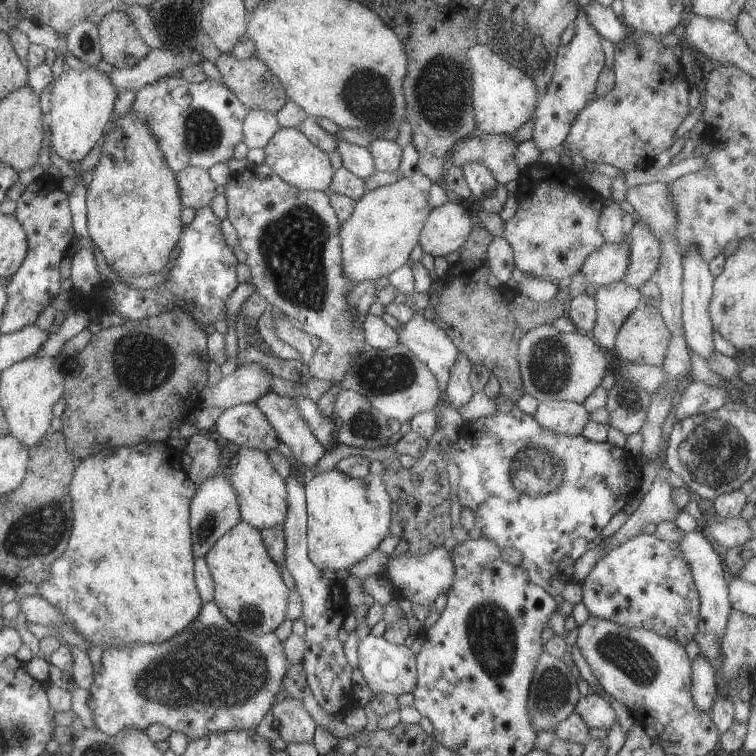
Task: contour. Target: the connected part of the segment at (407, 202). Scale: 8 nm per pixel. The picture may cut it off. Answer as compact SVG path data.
M417 168L410 176L401 178L392 184L386 184L384 186L372 189L370 192L364 193L364 196L356 201L356 206L352 216L350 216L348 220L341 222L340 227L340 240L342 240L342 270L344 272L344 276L347 276L350 280L353 280L356 283L361 283L362 281L375 282L384 276L388 277L389 274L394 272L394 270L398 270L401 266L408 264L408 258L410 258L412 250L416 244L419 244L419 234L422 232L424 224L426 224L426 218L428 218L428 216L430 216L430 212L432 212L432 207L429 205L431 187L431 180L428 176L422 174L422 171Z

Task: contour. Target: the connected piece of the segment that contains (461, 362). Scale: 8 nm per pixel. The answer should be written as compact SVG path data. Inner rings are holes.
M458 352L458 358L449 372L449 383L446 387L448 402L455 409L468 404L475 393L469 380L470 372L472 372L470 358L464 352Z

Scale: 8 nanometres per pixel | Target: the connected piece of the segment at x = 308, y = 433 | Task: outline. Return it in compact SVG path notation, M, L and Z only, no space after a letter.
M270 391L255 403L276 430L279 440L291 448L297 465L306 468L316 466L327 450L324 450L308 422L302 418L294 400Z

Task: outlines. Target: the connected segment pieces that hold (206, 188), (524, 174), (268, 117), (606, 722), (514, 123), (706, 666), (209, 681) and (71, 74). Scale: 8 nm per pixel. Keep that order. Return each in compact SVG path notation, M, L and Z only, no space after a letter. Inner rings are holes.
M186 167L176 173L180 198L184 207L199 209L210 207L217 195L217 184L212 181L208 170L200 167Z
M536 161L520 170L514 194L518 208L504 221L503 237L512 246L515 266L527 276L570 279L581 272L588 255L605 243L599 229L603 196L574 170Z
M248 109L243 122L243 142L250 149L265 148L280 127L278 117L273 112Z
M592 693L581 696L575 711L584 719L588 728L609 730L616 724L616 714L612 706L602 696Z
M477 43L468 50L472 68L472 104L478 133L515 134L527 120L535 116L538 91L534 80L525 72L508 64L486 44Z
M704 655L698 656L692 664L692 694L694 704L702 712L712 712L718 688L714 683L717 670L712 668L708 658Z
M212 601L203 603L196 620L188 628L185 628L182 632L178 632L176 636L172 636L166 642L160 644L130 644L130 646L107 647L102 653L100 666L93 666L95 674L94 682L92 682L92 686L88 690L90 698L88 698L87 703L97 728L100 728L108 736L116 736L118 732L122 732L122 730L130 727L145 730L152 724L164 724L164 726L167 726L172 731L182 732L184 736L188 737L189 741L192 741L208 736L210 732L226 732L226 730L242 730L246 728L255 729L262 722L262 719L269 719L269 713L271 707L276 703L277 694L284 690L284 676L286 676L290 665L282 648L282 642L275 633L255 635L242 632L231 620L228 620L222 614L215 601Z
M95 68L69 69L55 78L50 98L52 150L66 162L80 162L96 146L114 116L118 88L114 88L108 73Z

